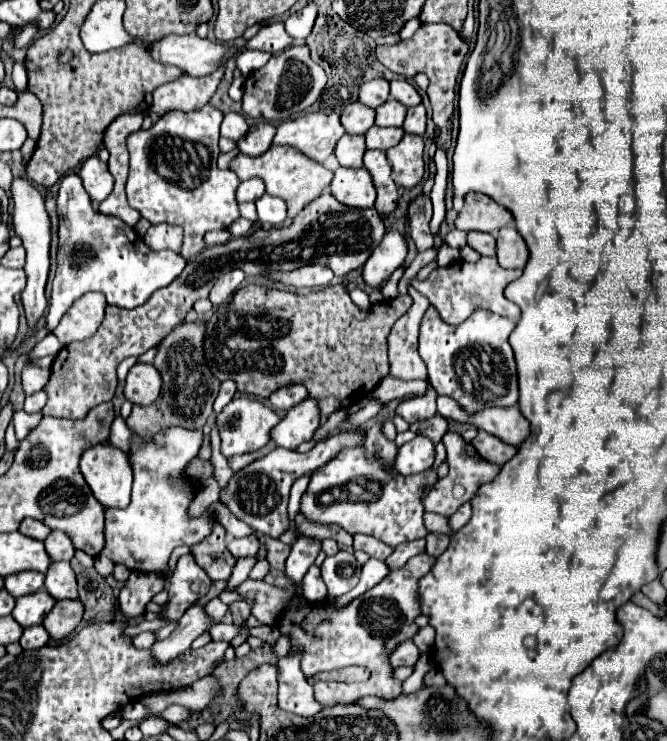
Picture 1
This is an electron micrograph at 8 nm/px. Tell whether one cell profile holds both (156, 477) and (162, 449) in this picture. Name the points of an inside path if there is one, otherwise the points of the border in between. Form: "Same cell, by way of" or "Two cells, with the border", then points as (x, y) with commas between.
Same cell, by way of (166, 464)

